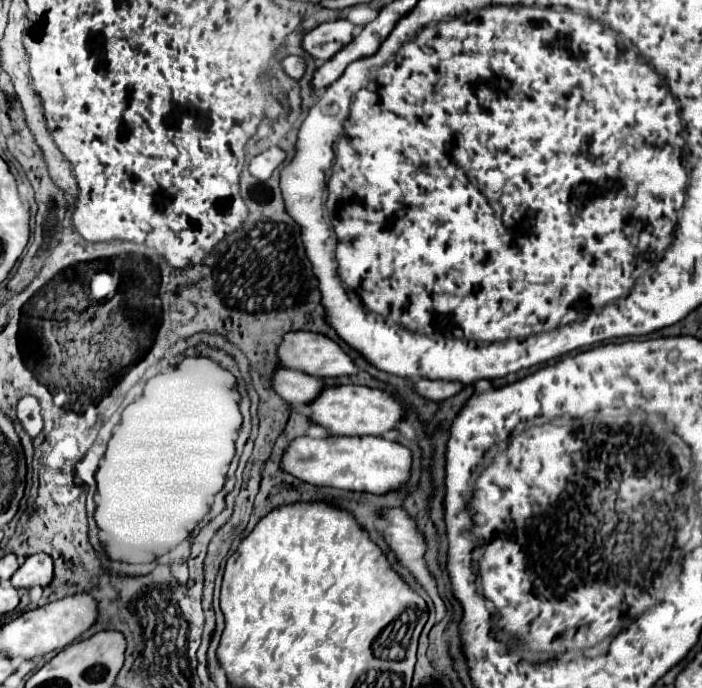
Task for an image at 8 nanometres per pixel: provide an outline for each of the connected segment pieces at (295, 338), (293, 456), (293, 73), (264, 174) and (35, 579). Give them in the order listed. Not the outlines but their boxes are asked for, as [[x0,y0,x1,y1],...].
[[275,332,357,378],[281,436,411,494],[279,56,305,80],[249,146,285,180],[11,554,53,588]]

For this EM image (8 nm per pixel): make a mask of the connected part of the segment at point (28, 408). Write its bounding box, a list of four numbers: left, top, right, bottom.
[17,396,43,438]

